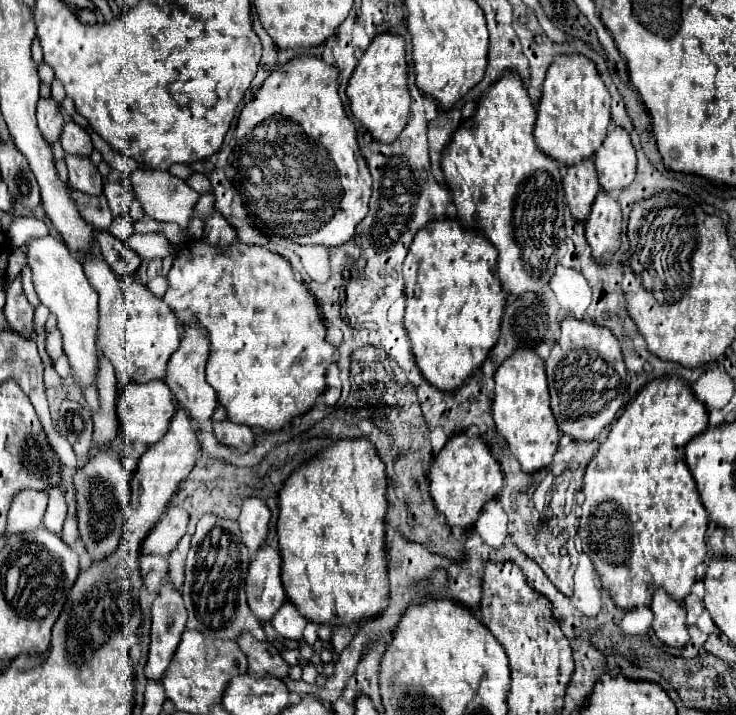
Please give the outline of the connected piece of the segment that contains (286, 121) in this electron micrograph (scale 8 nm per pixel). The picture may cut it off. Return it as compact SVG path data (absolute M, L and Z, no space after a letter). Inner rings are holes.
M296 56L272 72L254 100L240 112L232 168L236 170L234 188L244 198L248 220L264 236L284 238L304 246L322 244L332 248L346 244L356 234L358 222L368 214L372 176L360 154L356 128L338 96L338 68L318 56Z

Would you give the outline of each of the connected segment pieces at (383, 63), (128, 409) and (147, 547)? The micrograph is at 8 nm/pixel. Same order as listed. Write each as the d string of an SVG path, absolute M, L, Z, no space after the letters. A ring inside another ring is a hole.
M382 32L372 40L364 56L358 60L358 66L348 82L346 96L354 118L364 124L374 140L390 144L398 138L408 122L408 106L412 100L408 92L408 62L402 36Z
M154 380L154 382L144 382L144 384L130 382L118 394L118 416L130 442L142 442L146 446L158 442L164 436L174 412L176 412L176 406L172 402L172 392L164 380Z
M170 506L156 522L156 526L150 530L150 534L144 538L140 546L140 554L168 556L176 548L180 538L186 534L186 524L188 524L188 512Z

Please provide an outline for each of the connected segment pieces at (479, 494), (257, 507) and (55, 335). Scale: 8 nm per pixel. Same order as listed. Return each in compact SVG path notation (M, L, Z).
M466 432L450 436L446 446L440 452L434 452L428 480L436 508L446 516L446 522L452 528L462 528L462 530L470 528L476 522L482 506L490 498L500 494L504 486L504 474L500 470L498 460L490 454L488 444L474 438L470 446L470 438Z
M246 498L242 502L242 512L238 516L240 532L242 532L242 542L248 546L250 554L254 554L262 540L266 538L268 532L268 522L270 522L270 510L260 498Z
M58 328L54 332L48 332L48 338L46 338L46 350L50 354L50 358L54 362L62 356L62 340L60 340L60 332Z

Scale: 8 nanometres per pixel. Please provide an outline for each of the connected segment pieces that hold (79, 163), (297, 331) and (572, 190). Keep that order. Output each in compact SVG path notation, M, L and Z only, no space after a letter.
M66 154L64 162L68 166L68 176L70 176L70 186L74 190L86 192L86 194L102 194L102 176L98 174L98 168L90 162L88 156L76 156L76 154Z
M192 240L190 244L182 246L176 252L174 264L172 264L170 272L168 272L168 280L170 280L170 286L168 286L166 294L164 294L164 298L166 298L168 306L178 314L178 320L184 322L184 318L196 316L198 322L208 330L208 336L210 336L210 356L208 356L208 366L206 366L206 380L216 390L218 400L226 408L228 418L232 422L246 424L250 428L260 428L260 430L266 430L266 432L268 430L278 430L286 422L290 422L294 416L308 412L316 404L316 398L326 390L324 370L326 370L326 366L330 362L336 360L336 350L324 338L326 336L326 326L324 326L324 322L322 322L322 318L318 314L318 308L316 308L308 288L300 280L296 280L296 276L292 272L292 266L290 266L290 262L286 258L270 252L264 246L250 246L250 244L242 244L242 242L234 242L234 246L230 246L226 252L222 250L222 254L218 254L216 250L210 250L210 246L206 246L206 242Z
M590 158L582 160L580 164L572 164L562 178L562 188L566 194L566 204L572 212L572 216L580 222L586 220L586 214L590 212L590 202L594 202L600 186L594 162Z

